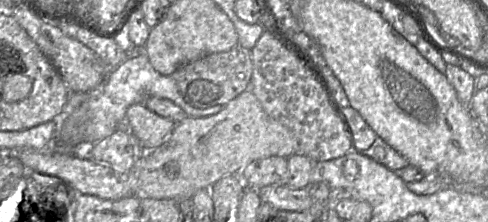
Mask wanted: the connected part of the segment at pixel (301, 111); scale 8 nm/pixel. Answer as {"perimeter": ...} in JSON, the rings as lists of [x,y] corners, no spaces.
{"perimeter":[[[268,32],[251,50],[253,72],[250,89],[264,111],[286,126],[298,142],[298,153],[314,162],[342,157],[353,150],[353,141],[335,114],[327,97],[304,64]]]}

